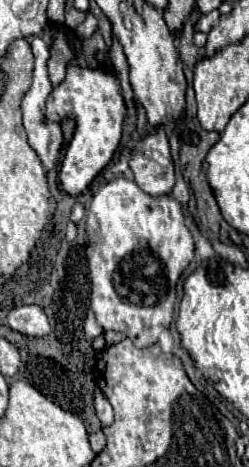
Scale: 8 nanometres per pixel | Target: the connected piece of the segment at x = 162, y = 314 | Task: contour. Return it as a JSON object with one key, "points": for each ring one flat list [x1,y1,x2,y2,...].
{"points":[[123,176,107,182,91,200,85,220,85,252,91,276,91,308,97,324,107,330,123,332,135,348,147,348,169,328,175,304,175,284,193,260,193,236,185,226,181,204,171,196,149,196,133,180]]}

